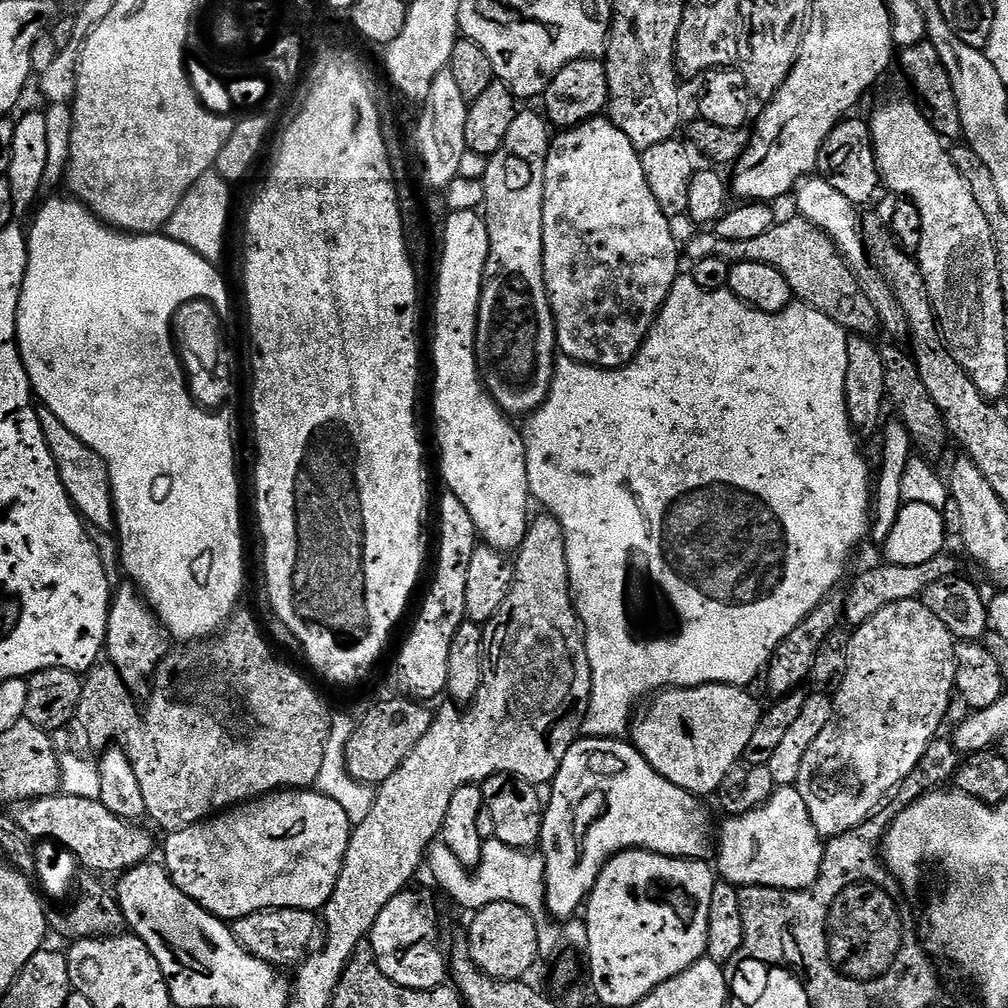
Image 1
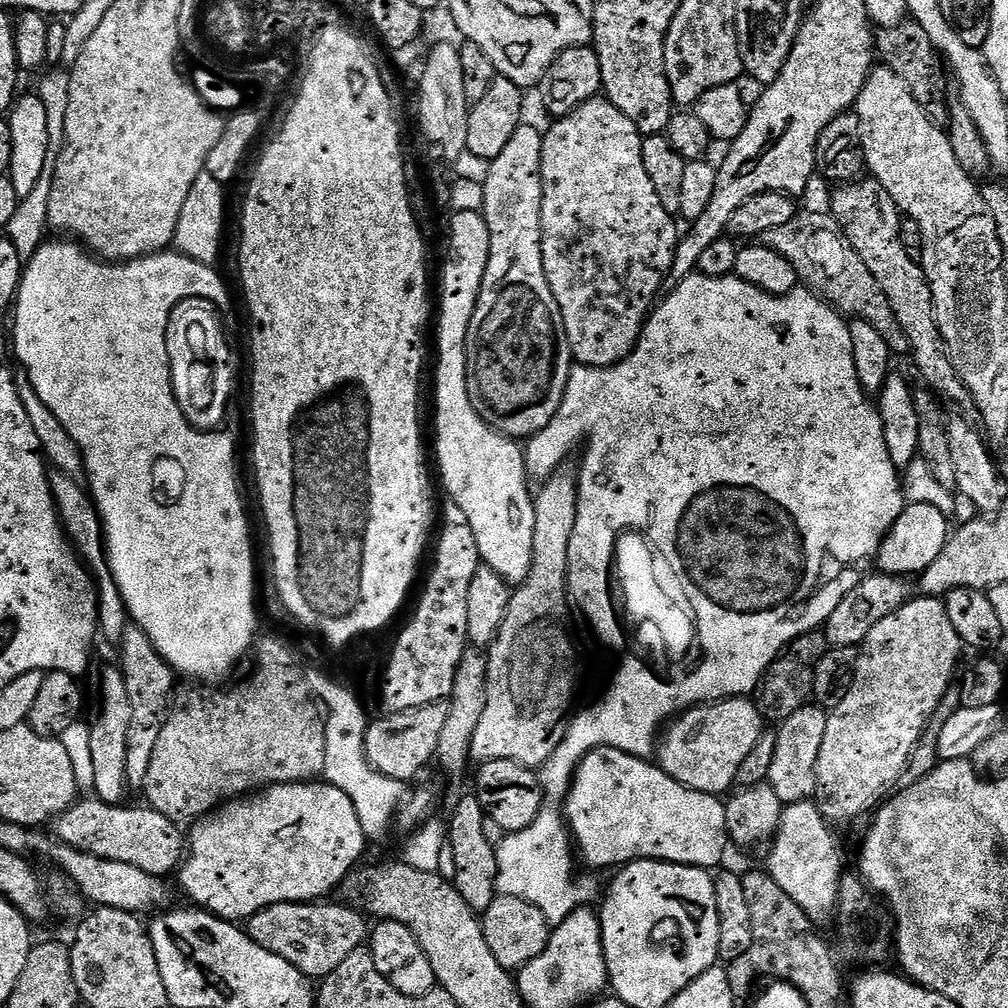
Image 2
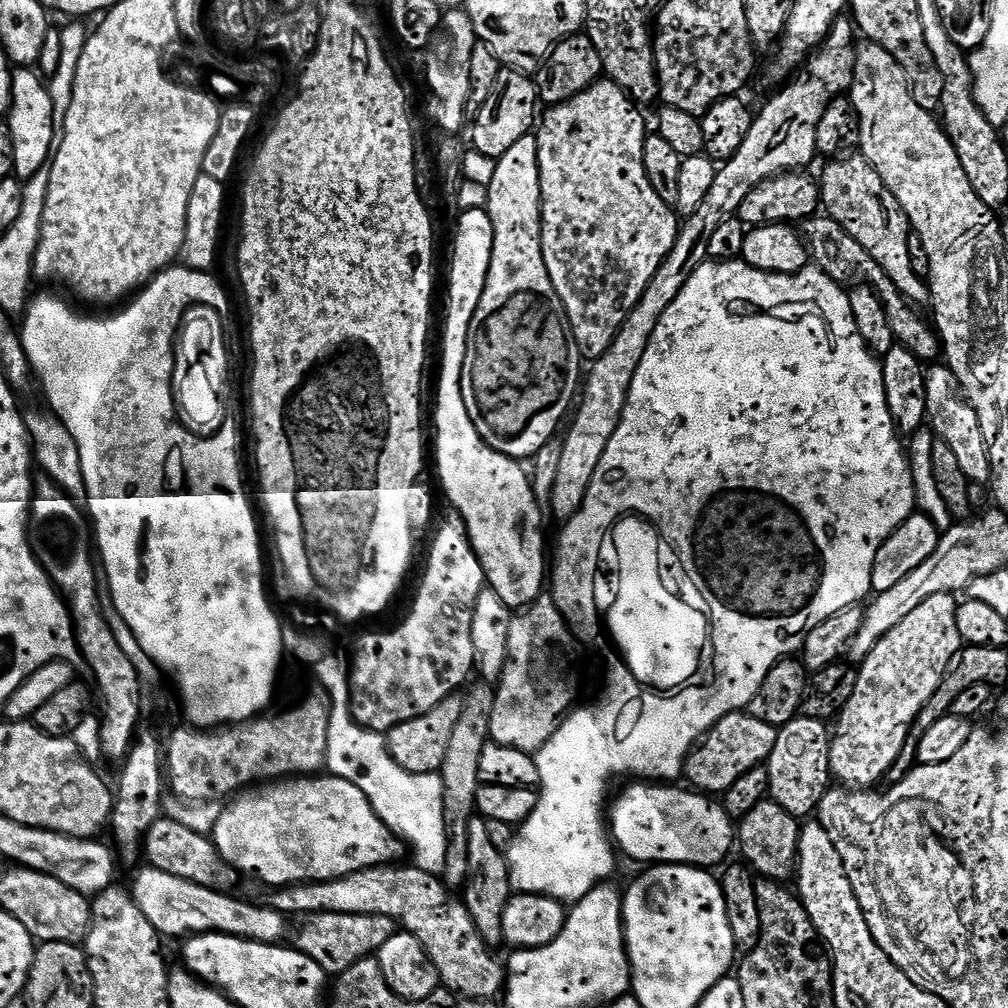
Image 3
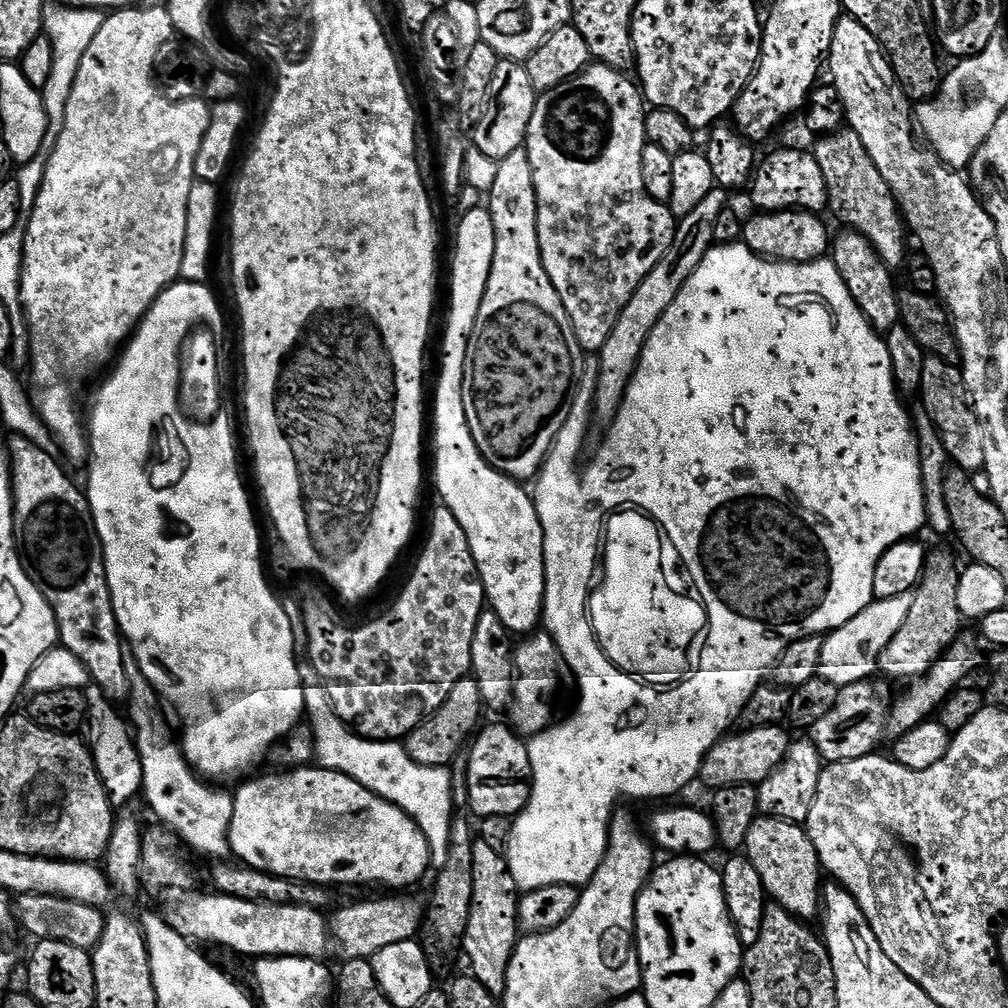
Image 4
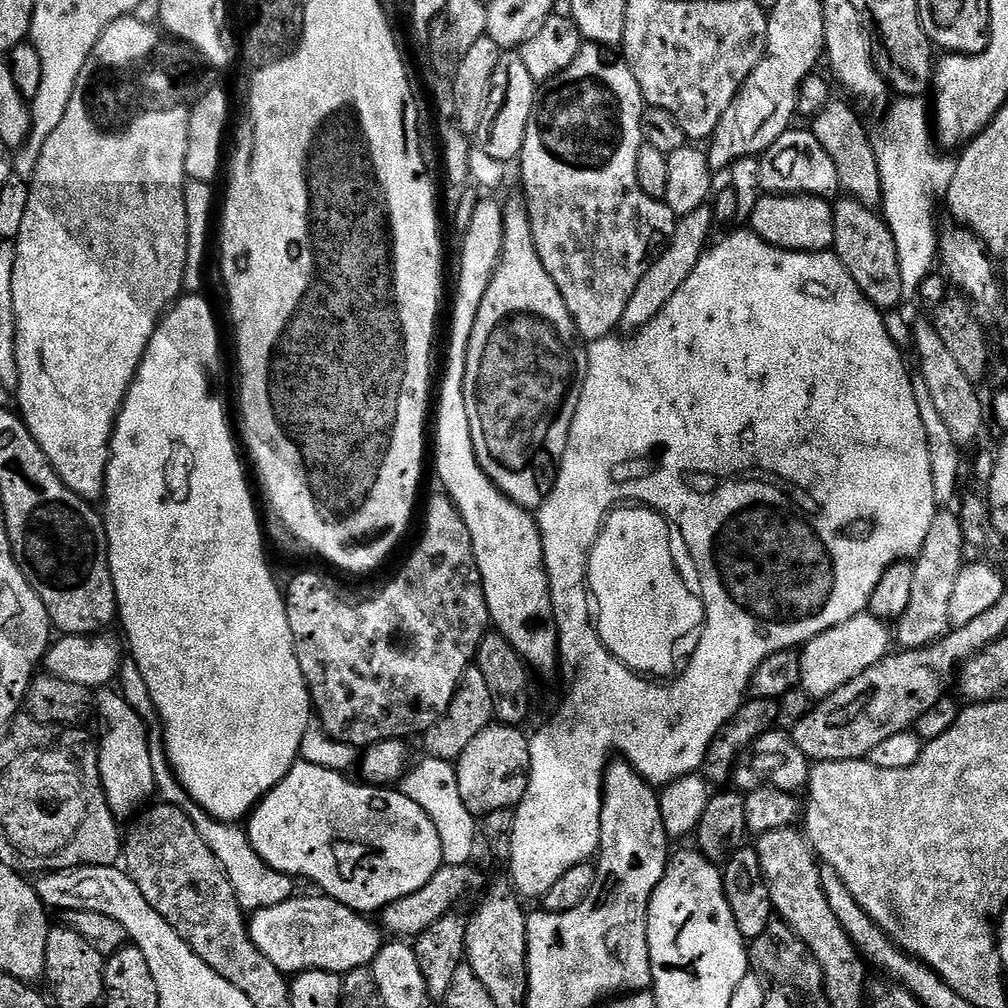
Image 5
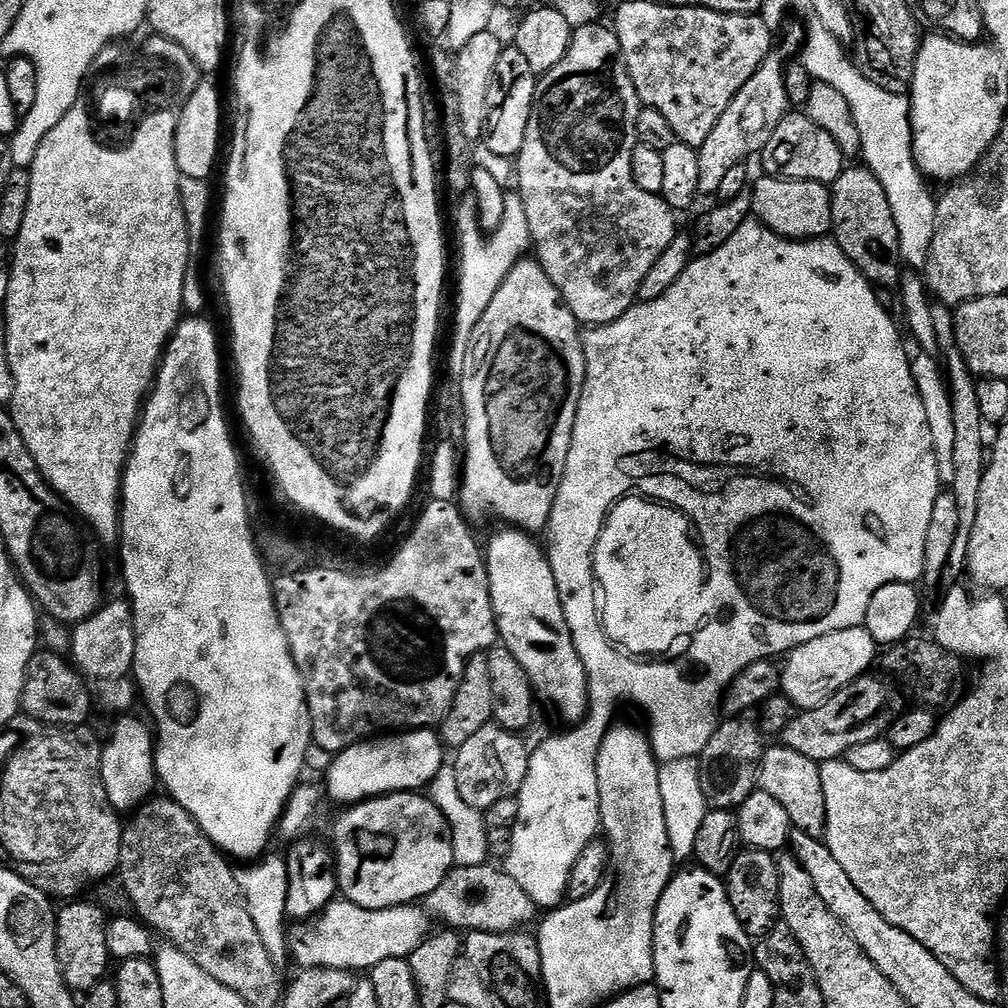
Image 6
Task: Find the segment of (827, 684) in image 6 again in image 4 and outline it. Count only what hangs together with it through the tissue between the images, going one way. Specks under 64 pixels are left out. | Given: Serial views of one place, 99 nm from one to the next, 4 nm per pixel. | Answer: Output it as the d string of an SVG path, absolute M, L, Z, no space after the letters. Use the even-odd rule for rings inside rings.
M907 592L885 600L873 599L866 610L862 610L862 614L854 614L850 622L827 633L823 637L819 679L834 682L837 686L873 679L880 666L880 655L886 650L886 646L890 646L894 634L902 630L906 614L910 614L912 598L913 593Z

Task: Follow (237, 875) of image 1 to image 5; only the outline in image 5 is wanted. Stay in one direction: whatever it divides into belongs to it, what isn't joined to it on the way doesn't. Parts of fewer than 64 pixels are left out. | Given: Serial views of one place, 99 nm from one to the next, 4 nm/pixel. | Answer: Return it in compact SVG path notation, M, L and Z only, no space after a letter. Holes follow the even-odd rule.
M297 762L286 774L286 778L282 778L282 782L278 782L278 786L271 788L260 799L259 804L252 809L246 820L248 840L258 856L274 870L293 878L301 876L302 879L317 884L320 887L317 889L323 895L330 897L331 900L337 900L340 904L345 904L350 910L361 914L373 914L372 912L380 914L383 913L386 906L398 902L398 898L406 898L406 894L414 894L418 890L422 890L422 886L426 886L426 882L430 882L430 878L434 878L434 874L438 874L438 870L444 867L442 840L438 838L438 826L434 826L430 814L426 814L426 810L422 810L422 806L418 806L418 802L406 798L403 790L397 790L392 786L373 786L367 782L355 784L354 781L347 780L348 778L345 773L335 772L326 766L314 766L313 764Z

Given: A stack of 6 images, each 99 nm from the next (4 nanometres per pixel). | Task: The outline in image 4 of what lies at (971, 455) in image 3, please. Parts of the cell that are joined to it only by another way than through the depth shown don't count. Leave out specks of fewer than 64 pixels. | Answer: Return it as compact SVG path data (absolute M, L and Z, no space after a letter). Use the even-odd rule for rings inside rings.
M925 355L919 396L924 403L922 412L932 419L940 432L949 461L963 472L979 473L986 462L986 438L964 390L964 375L960 373L959 367L953 361L944 360L940 356Z

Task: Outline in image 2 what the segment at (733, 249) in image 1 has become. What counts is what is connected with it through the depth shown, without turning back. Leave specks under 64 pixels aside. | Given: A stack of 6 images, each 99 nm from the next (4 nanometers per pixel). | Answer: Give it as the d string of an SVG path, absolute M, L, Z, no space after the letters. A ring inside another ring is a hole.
M797 211L790 222L774 230L766 230L766 234L758 240L770 250L782 254L782 258L794 266L797 281L815 292L820 299L827 300L837 312L848 318L870 322L870 326L882 334L886 346L890 346L897 357L907 357L911 353L910 342L906 342L906 334L902 334L902 326L898 326L898 318L894 318L894 310L890 310L890 302L886 302L882 286L874 282L874 274L870 274L866 262L858 258L858 250L850 246L827 211Z

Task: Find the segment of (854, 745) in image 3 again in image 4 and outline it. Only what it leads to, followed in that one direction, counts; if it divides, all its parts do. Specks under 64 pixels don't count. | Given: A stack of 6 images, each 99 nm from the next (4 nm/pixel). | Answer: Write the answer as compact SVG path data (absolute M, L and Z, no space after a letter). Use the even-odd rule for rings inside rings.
M936 552L927 557L926 571L915 589L910 614L902 622L902 630L894 634L890 646L880 655L879 671L889 681L904 680L911 682L924 676L932 665L943 656L952 641L961 635L962 617L958 610L958 582L960 572L948 552Z

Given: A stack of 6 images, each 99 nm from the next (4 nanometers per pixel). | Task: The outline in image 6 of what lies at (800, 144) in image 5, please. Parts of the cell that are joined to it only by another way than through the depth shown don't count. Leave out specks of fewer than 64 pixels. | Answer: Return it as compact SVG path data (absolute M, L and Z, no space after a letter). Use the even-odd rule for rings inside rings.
M789 114L782 122L778 122L778 130L770 134L770 142L766 142L766 146L758 153L759 160L765 176L829 186L843 174L846 167L846 158L834 138L830 138L822 126L814 126L814 122L810 122L810 118L803 114Z

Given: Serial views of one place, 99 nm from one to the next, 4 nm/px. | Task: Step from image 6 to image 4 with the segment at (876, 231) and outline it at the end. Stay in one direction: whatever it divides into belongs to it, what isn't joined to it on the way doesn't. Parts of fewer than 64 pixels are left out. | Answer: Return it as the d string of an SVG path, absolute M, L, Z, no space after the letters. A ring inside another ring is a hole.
M840 231L844 232L838 233L837 236L835 233L834 239L831 241L830 258L838 266L838 274L842 274L842 282L846 282L846 290L850 290L854 302L858 302L858 306L864 317L870 322L870 326L876 329L877 332L886 334L896 324L901 323L898 291L896 292L896 284L892 281L893 269L888 268L886 262L882 262L878 250L874 250L874 246L861 232Z

